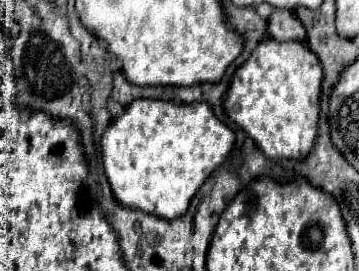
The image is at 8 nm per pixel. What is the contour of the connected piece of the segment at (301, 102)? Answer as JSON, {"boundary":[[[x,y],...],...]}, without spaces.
{"boundary":[[[263,39],[251,57],[235,71],[223,105],[227,115],[255,139],[267,157],[303,161],[319,129],[321,81],[321,61],[305,43]]]}

